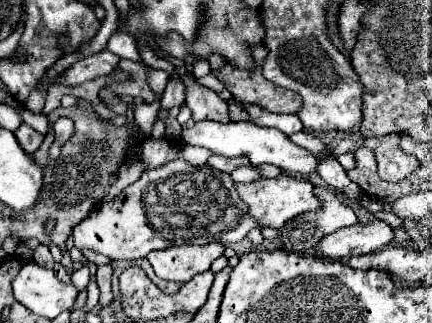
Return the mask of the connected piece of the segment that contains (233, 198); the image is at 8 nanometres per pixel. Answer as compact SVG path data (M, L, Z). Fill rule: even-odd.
M183 158L171 160L159 168L149 168L141 174L137 182L123 188L123 192L105 204L99 204L75 230L71 230L73 246L79 250L91 250L107 256L109 260L137 260L145 258L153 250L165 250L171 246L183 244L207 244L223 242L235 244L241 242L253 228L261 228L265 238L275 238L277 230L269 226L259 226L247 212L247 204L239 198L235 184L229 174L219 172L211 166L193 166Z

